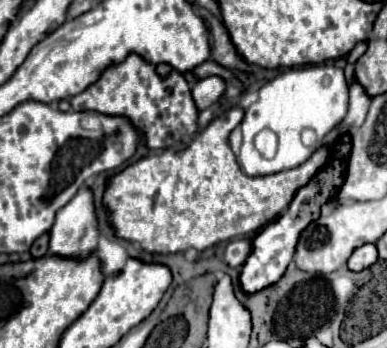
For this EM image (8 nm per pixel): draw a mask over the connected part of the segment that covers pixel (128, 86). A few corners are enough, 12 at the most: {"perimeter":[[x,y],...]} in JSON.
{"perimeter":[[137,53],[71,97],[129,119],[151,151],[199,131],[183,73]]}

